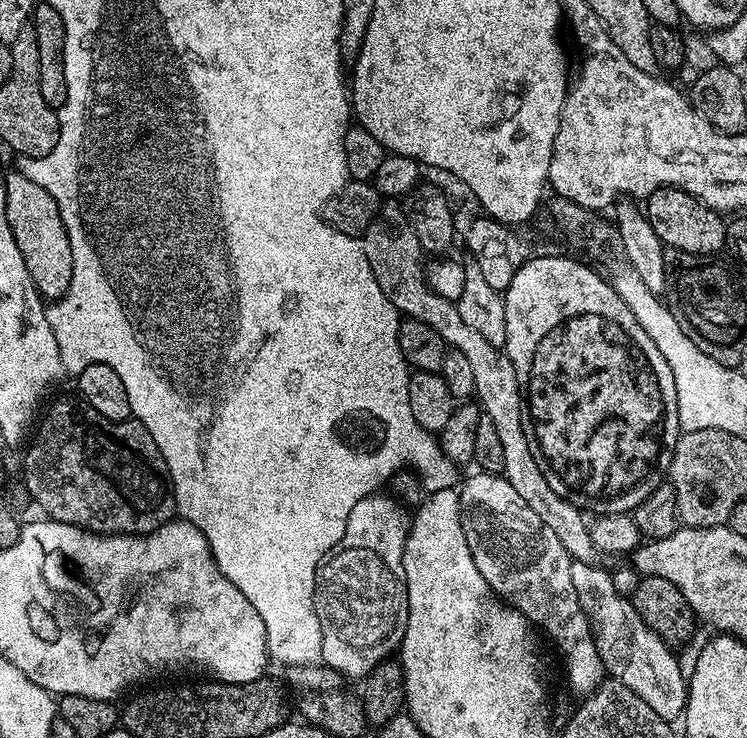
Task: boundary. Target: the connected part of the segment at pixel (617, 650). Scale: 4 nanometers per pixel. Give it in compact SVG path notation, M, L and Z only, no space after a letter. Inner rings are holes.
M581 560L572 561L570 578L574 578L574 590L578 590L578 602L584 613L588 615L588 623L592 626L592 635L596 637L598 654L602 658L607 675L618 681L626 690L634 690L658 718L669 722L676 722L684 715L684 707L688 705L688 680L686 679L686 668L676 661L673 649L646 622L642 622L642 614L638 614L636 607L632 605L631 599L625 593L614 586L614 578L611 571L606 567L600 568L599 563L587 564Z

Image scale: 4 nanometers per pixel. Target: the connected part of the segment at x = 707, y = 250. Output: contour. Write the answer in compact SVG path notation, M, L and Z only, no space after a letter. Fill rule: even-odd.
M659 188L651 192L646 198L646 215L650 226L654 226L654 234L669 248L699 256L716 256L725 251L728 239L725 217L682 190Z

